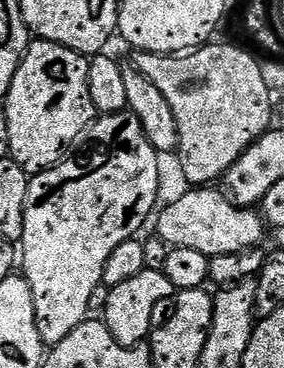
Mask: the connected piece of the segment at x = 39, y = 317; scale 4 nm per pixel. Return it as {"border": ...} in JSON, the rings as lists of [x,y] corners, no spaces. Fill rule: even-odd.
{"border":[[[110,112],[94,119],[84,144],[82,156],[70,155],[61,163],[36,173],[27,190],[23,234],[19,241],[20,251],[22,248],[25,253],[22,256],[20,253],[19,268],[31,286],[39,338],[47,346],[63,342],[71,330],[90,319],[91,294],[95,294],[95,286],[102,284],[107,258],[111,258],[111,252],[123,246],[123,242],[134,239],[148,220],[150,223],[161,192],[162,157],[151,146],[143,122],[139,122],[133,112]]]}

